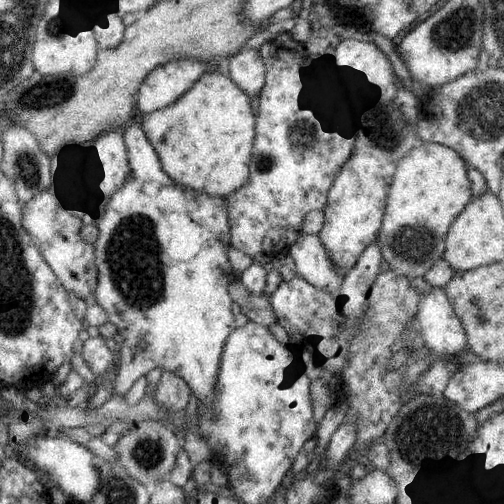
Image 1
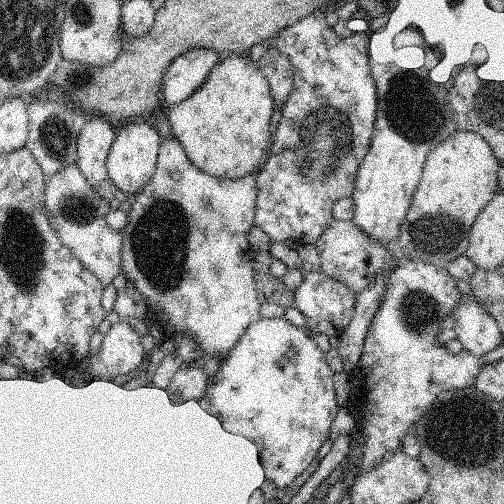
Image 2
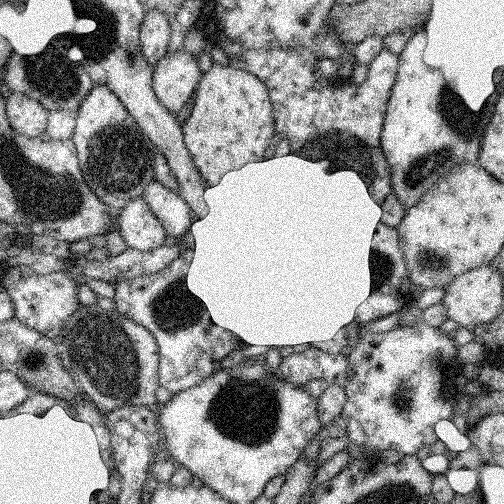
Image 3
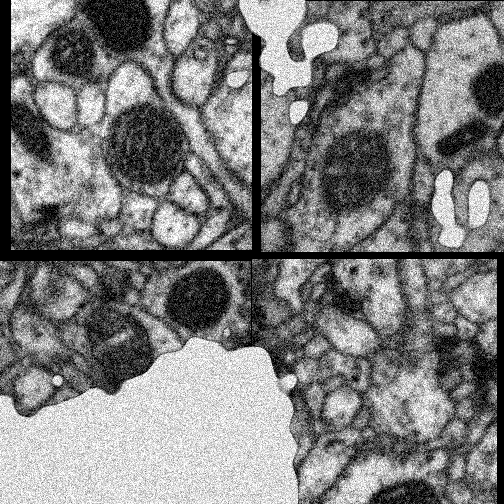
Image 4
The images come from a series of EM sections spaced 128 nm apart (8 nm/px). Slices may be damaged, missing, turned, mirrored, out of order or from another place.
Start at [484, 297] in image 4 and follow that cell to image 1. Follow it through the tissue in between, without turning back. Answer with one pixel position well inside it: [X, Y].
[481, 236]

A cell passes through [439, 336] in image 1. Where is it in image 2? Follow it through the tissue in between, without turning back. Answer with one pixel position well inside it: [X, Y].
[479, 332]

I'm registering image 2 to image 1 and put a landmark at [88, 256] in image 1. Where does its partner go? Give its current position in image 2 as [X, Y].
[115, 242]

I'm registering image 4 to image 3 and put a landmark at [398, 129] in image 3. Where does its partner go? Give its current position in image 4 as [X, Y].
[422, 118]

